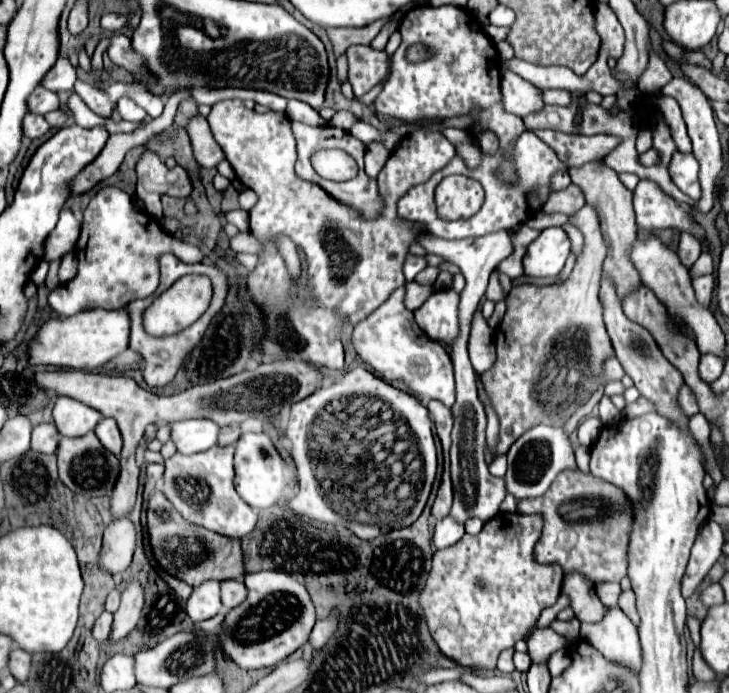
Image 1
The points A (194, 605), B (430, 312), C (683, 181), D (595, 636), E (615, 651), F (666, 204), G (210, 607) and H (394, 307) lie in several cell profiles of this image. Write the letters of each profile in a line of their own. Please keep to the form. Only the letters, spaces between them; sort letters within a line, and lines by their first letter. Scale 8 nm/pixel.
A G
B
C
D E
F
H

